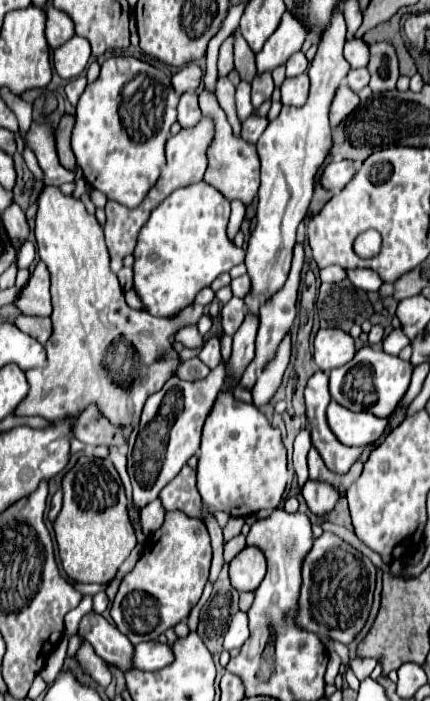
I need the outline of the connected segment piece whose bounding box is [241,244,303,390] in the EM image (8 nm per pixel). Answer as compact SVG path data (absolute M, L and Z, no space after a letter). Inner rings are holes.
M295 244L293 266L291 266L291 272L289 272L287 282L283 284L281 290L277 290L277 292L271 296L271 300L267 300L267 302L261 304L261 308L259 308L259 320L261 320L261 324L259 324L259 334L257 334L257 342L255 342L257 354L255 354L253 362L249 364L249 368L247 368L247 370L243 372L243 376L241 376L241 384L247 386L249 390L253 388L255 378L257 378L257 374L261 372L261 368L273 358L273 352L277 350L277 344L281 342L281 338L285 336L285 332L289 332L289 328L293 326L293 320L295 320L295 316L297 316L295 304L297 304L297 294L299 294L299 284L301 284L301 268L303 268L303 244Z

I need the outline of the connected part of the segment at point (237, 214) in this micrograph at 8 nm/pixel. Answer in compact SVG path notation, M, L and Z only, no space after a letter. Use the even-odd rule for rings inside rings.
M239 200L231 201L231 215L229 224L227 226L227 235L231 242L233 242L235 235L240 229L240 226L244 220L246 207Z

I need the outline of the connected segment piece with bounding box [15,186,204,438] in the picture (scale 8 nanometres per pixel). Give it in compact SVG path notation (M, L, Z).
M45 186L41 196L39 196L39 210L37 210L37 218L35 218L35 238L37 238L37 252L39 252L39 258L47 264L49 272L51 272L51 296L53 296L53 314L51 314L51 320L53 320L53 336L49 338L49 342L45 344L47 348L47 358L49 358L49 364L45 368L33 368L33 370L27 370L27 378L29 378L29 386L31 386L31 392L29 396L19 404L19 408L15 410L17 416L43 416L47 420L53 420L53 422L59 422L63 418L73 418L73 416L79 416L87 406L91 404L97 404L99 412L117 428L123 430L125 438L129 438L129 432L133 432L139 424L139 416L141 416L141 408L147 400L147 396L151 396L153 392L157 392L171 376L177 374L179 366L183 364L179 360L179 354L173 350L171 346L171 334L177 332L177 328L181 326L196 325L199 318L204 313L204 307L198 304L191 304L181 311L175 320L163 320L163 318L155 318L155 316L149 316L147 312L139 312L139 310L133 310L127 306L125 302L125 296L123 296L123 290L121 290L121 284L117 280L117 276L111 272L109 268L109 252L107 252L107 246L105 246L105 240L103 240L103 228L99 226L99 222L95 220L95 216L87 214L85 206L81 200L75 200L71 196L63 196L59 188L55 186Z

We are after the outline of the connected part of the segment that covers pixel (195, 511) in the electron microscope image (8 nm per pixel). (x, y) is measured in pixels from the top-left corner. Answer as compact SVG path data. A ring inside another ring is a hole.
M185 464L185 468L179 472L179 476L161 490L159 500L165 508L165 512L181 510L187 516L193 516L199 520L205 518L209 506L201 500L201 494L197 492L195 472L197 472L195 468Z

